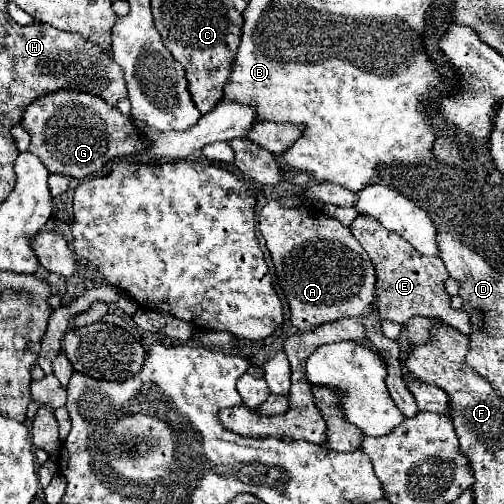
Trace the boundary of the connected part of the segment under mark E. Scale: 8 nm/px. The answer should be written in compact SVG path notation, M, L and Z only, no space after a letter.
M360 213L352 221L350 231L370 255L376 269L376 297L370 307L370 315L378 313L380 321L394 321L400 325L416 315L440 317L444 319L444 323L452 325L464 335L470 333L470 321L466 311L450 307L450 297L444 291L444 283L450 275L440 257L420 255L408 241L404 241L398 233L384 229L372 215Z

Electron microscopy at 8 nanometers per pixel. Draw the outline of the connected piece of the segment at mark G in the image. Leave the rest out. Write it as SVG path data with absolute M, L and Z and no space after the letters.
M56 91L36 99L26 107L22 127L30 135L28 151L40 157L50 173L68 175L80 181L100 175L112 159L142 153L142 141L138 139L138 131L134 131L130 119L106 101L86 93Z

